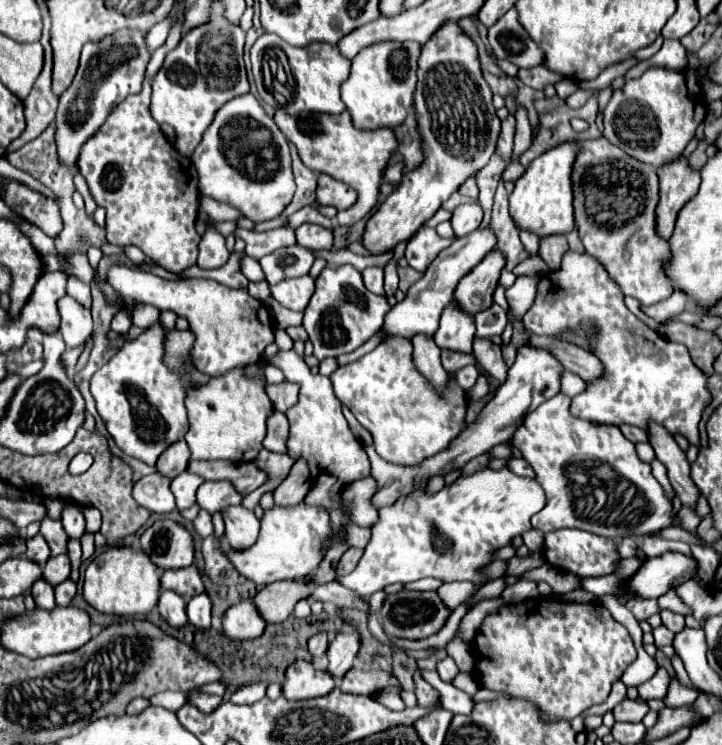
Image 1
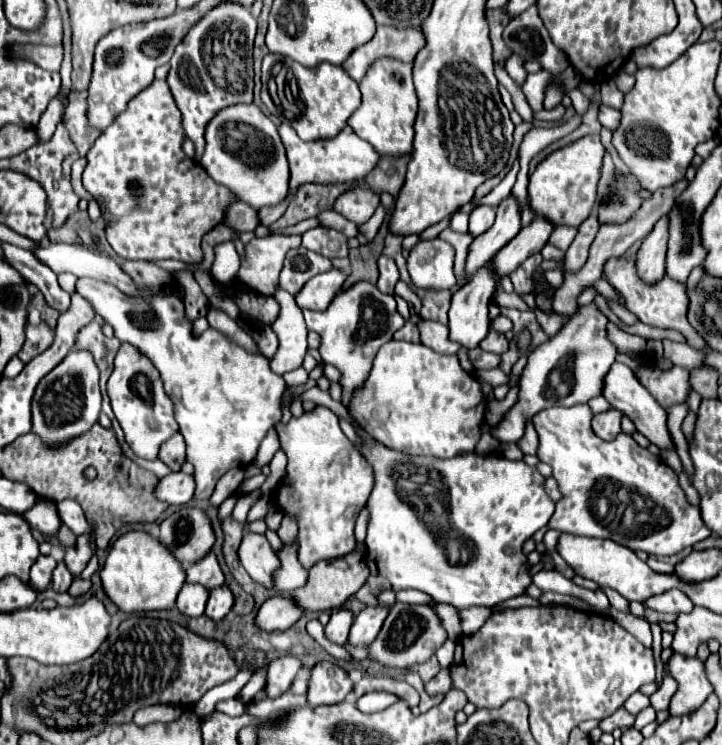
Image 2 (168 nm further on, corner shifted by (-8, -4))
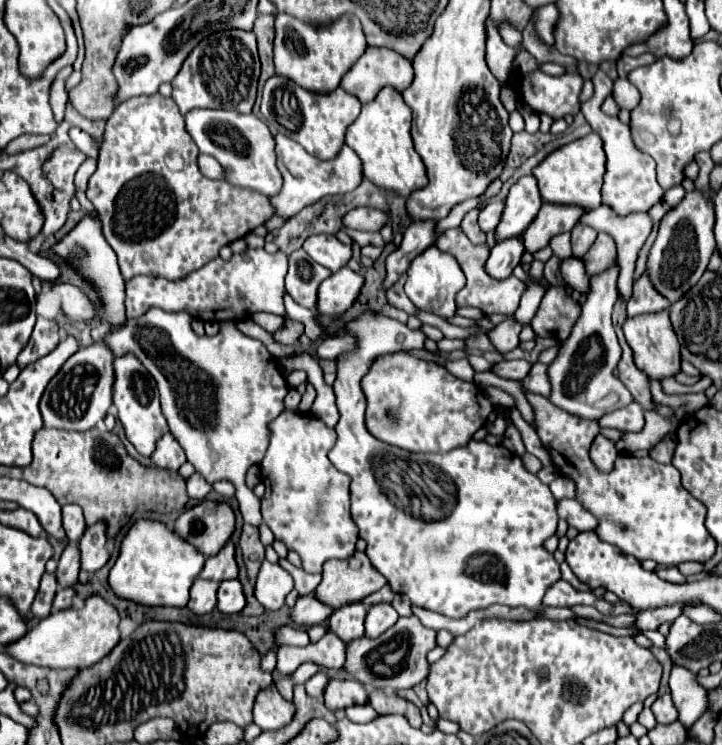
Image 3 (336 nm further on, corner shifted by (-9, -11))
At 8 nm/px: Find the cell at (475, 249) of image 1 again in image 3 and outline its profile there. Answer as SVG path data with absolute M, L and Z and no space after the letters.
M534 176L520 178L506 196L502 218L496 226L496 242L504 242L512 236L520 236L528 224L536 218L542 200L538 196L538 186L534 182Z

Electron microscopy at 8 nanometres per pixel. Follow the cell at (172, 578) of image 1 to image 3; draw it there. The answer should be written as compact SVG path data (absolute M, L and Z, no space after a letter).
M228 542L216 556L206 558L206 564L200 572L200 578L214 580L214 582L232 580L236 576L238 576L238 566L234 560L234 544L232 542Z

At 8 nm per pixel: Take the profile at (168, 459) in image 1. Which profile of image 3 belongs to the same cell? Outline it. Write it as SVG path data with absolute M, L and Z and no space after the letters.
M168 432L164 434L160 440L158 440L158 448L154 450L152 458L150 458L158 468L164 468L164 470L178 470L184 462L186 462L186 456L184 456L184 450L180 448L180 444L174 440L174 436Z

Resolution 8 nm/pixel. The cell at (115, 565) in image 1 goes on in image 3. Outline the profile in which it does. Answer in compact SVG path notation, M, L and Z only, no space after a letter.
M136 520L122 540L120 556L110 570L108 584L122 600L132 600L142 606L174 606L184 608L188 590L200 574L204 556L190 544L184 544L172 528L154 520Z

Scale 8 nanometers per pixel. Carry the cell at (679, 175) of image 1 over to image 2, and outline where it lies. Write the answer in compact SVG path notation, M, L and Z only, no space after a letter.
M661 217L653 231L643 239L637 251L637 275L647 285L655 285L665 275L665 253L667 253L667 217Z

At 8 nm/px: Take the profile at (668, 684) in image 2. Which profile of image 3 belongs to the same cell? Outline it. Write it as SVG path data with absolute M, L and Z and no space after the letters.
M670 694L658 696L658 700L652 704L652 712L660 724L670 724L670 722L678 720L678 710L676 710Z

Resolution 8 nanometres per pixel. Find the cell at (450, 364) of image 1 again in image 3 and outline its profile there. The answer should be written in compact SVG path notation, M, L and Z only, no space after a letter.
M502 360L492 366L492 372L502 376L502 378L512 378L512 380L522 380L530 370L530 364L526 360Z

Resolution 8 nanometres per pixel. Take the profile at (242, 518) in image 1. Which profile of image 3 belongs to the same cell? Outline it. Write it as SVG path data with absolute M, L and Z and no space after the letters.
M264 560L256 578L256 598L268 610L278 610L284 604L286 594L292 590L292 578L280 566Z

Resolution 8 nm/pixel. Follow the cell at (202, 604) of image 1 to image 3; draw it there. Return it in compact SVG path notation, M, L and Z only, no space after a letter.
M238 580L220 582L218 588L218 610L222 614L238 614L242 612L246 598L242 594L242 584Z

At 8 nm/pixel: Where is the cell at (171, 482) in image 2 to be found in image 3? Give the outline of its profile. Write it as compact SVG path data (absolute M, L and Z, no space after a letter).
M194 472L194 474L186 480L186 494L188 494L190 500L204 500L210 490L212 490L212 486L206 484L206 480L204 480L198 472Z

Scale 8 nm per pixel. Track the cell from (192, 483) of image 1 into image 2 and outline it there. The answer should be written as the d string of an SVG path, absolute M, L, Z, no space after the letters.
M79 279L75 285L75 293L81 293L91 305L97 315L105 319L115 331L115 337L121 343L129 343L139 353L145 353L161 373L165 393L169 393L175 417L179 425L179 433L186 443L187 461L195 467L195 497L193 499L209 499L215 481L219 475L227 473L231 467L247 467L259 449L259 443L267 435L267 431L281 421L279 401L285 391L285 381L281 375L275 375L269 367L269 359L259 353L249 353L239 345L233 345L229 337L217 333L215 329L207 329L201 335L193 333L193 323L185 315L183 297L179 295L153 295L153 297L129 297L121 293L117 287L97 281L97 279Z

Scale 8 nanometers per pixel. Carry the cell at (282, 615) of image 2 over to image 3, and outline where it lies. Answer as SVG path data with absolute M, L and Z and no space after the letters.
M308 594L308 596L298 598L294 608L290 610L290 620L296 626L314 626L314 624L324 622L330 614L332 610L328 606L318 602L314 594Z

